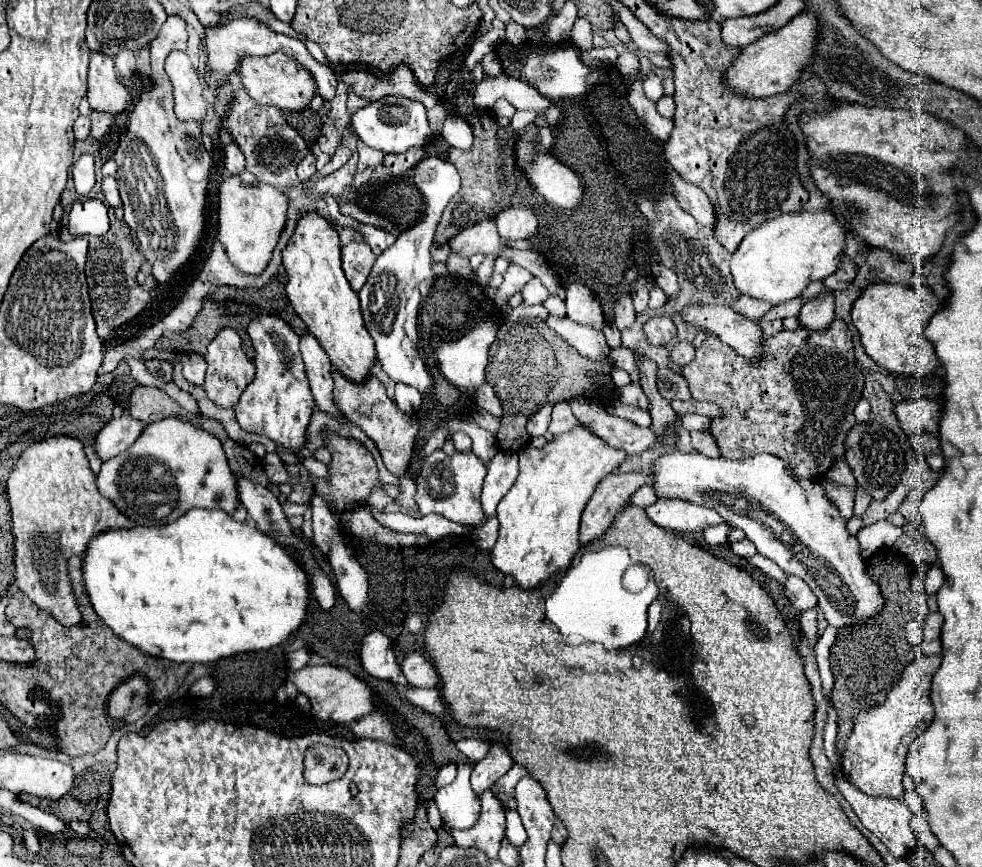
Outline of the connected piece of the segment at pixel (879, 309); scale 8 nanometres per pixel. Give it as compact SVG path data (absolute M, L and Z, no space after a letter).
M869 284L853 302L851 320L861 336L865 352L889 372L929 376L939 368L933 346L925 336L931 316L941 308L939 298L929 288L905 288L897 284Z

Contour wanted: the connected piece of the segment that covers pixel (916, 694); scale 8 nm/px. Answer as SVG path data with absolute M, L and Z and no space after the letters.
M941 654L921 656L913 660L901 680L891 688L883 704L867 708L867 712L855 712L853 732L845 744L841 770L845 778L855 784L867 796L883 796L903 800L905 788L901 784L905 774L909 744L923 732L933 720L933 706L929 700L929 686L935 670L941 666Z

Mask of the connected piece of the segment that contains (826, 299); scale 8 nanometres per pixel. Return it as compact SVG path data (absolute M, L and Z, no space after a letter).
M821 292L817 298L811 298L809 302L803 304L799 312L799 324L809 332L825 330L833 320L835 320L835 304L829 292Z

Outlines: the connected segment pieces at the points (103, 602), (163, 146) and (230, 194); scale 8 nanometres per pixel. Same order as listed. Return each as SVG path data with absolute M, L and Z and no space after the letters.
M193 508L191 512L183 514L179 520L159 526L159 528L147 528L147 526L137 526L131 530L107 530L101 532L99 536L91 538L83 556L83 582L85 590L89 596L89 602L93 604L93 610L97 616L119 636L121 640L129 642L131 646L139 648L145 654L165 658L171 662L187 662L187 664L209 664L225 656L233 656L239 652L251 652L251 650L269 650L281 642L287 640L287 636L297 630L305 618L305 608L307 608L307 576L305 572L285 554L285 550L271 540L267 534L259 532L257 528L231 520L223 510L199 510Z
M169 16L163 28L159 30L157 38L149 44L151 52L151 90L141 92L139 100L135 102L129 124L121 132L117 148L113 152L113 160L117 164L115 178L119 180L119 196L123 202L123 218L131 230L135 230L143 256L153 266L153 276L159 284L169 284L179 268L183 268L189 258L195 254L203 224L205 224L205 192L209 182L209 168L211 168L211 154L205 150L201 140L201 126L193 120L179 120L173 112L173 86L163 70L163 60L171 50L181 50L181 44L187 44L187 30L185 22L179 16Z
M223 176L217 190L219 216L217 216L217 240L223 244L231 264L241 272L261 274L271 260L271 252L285 226L287 198L269 184L243 184L237 176Z

